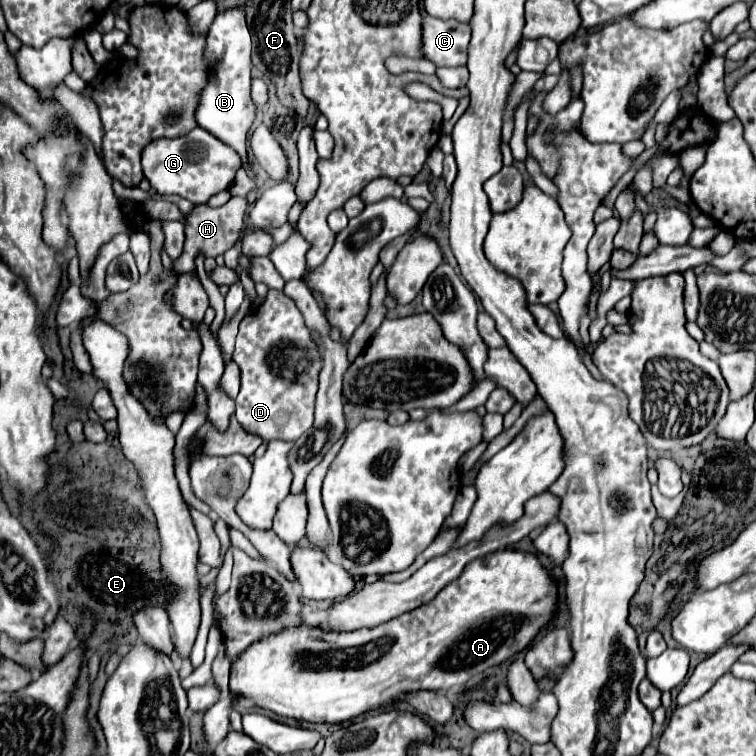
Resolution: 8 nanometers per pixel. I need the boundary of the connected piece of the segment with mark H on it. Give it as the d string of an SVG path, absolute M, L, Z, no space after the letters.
M230 197L230 201L222 207L208 207L208 205L194 205L194 209L184 217L186 219L186 243L184 243L184 253L174 261L172 271L176 275L180 273L190 273L196 271L194 259L198 255L204 255L206 259L212 257L216 259L218 255L226 253L244 233L244 217L246 217L248 201L244 197Z

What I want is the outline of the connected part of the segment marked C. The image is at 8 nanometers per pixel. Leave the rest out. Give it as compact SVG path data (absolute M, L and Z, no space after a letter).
M426 15L422 25L424 57L432 59L438 67L466 65L466 49L470 43L470 25L454 19L444 21Z

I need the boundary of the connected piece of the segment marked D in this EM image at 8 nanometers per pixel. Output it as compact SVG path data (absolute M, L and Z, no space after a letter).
M270 289L266 301L242 319L234 361L242 371L236 419L248 433L264 441L294 441L310 429L322 359L318 345L310 337L310 329L304 325L302 313L290 297Z

